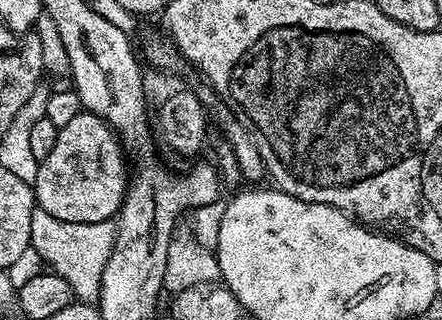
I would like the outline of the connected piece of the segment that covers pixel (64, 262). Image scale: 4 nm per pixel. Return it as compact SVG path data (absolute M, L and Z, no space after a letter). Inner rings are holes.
M35 207L32 214L32 238L30 246L34 247L43 265L55 272L64 282L68 282L74 291L74 300L78 302L97 301L102 285L102 271L108 258L114 253L114 220L104 222L64 222L52 218L40 207Z

